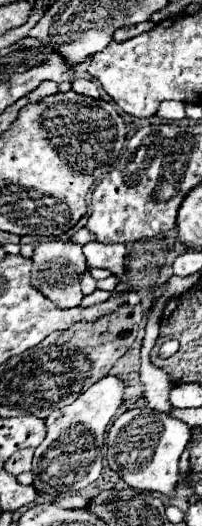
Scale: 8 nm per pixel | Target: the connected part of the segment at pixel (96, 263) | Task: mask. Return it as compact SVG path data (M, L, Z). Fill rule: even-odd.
M92 242L84 246L84 256L90 268L110 270L120 280L120 292L128 290L128 284L122 280L122 276L126 274L126 268L124 268L126 246L124 244L94 244ZM114 246L116 246L116 256L114 256Z

